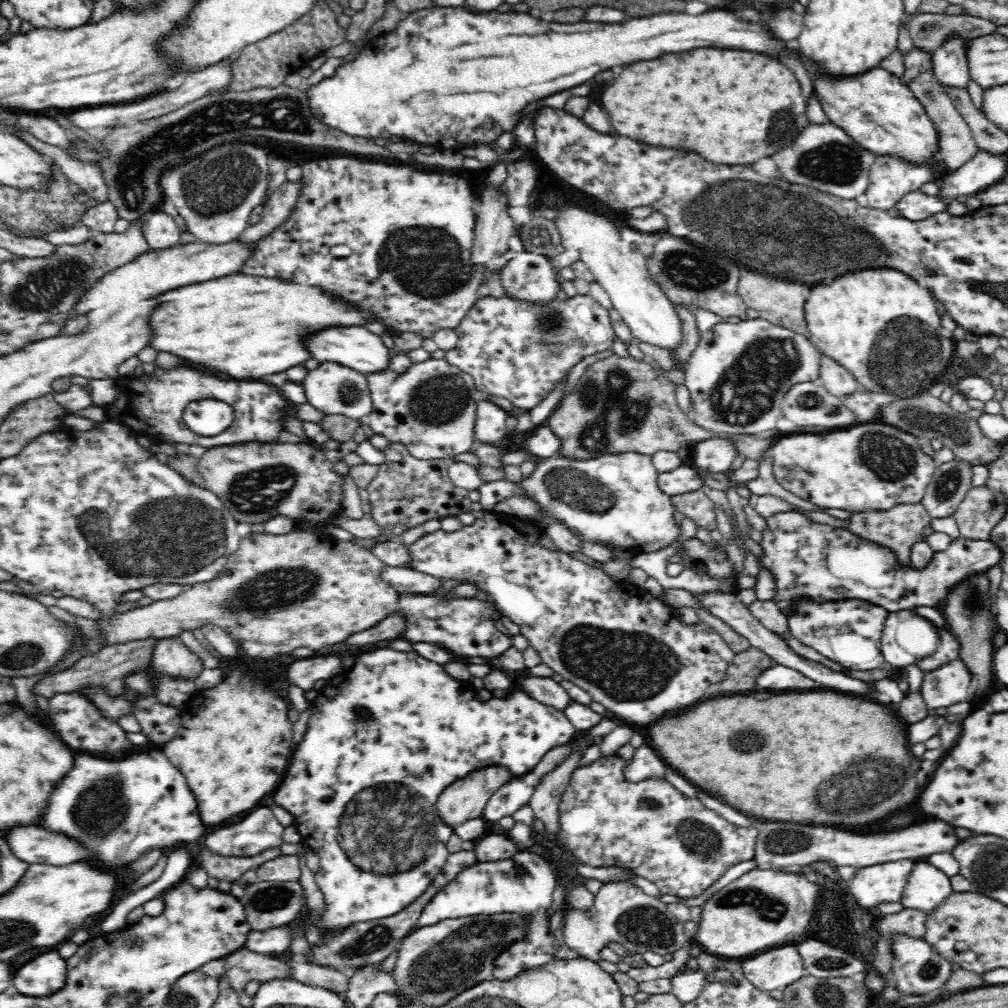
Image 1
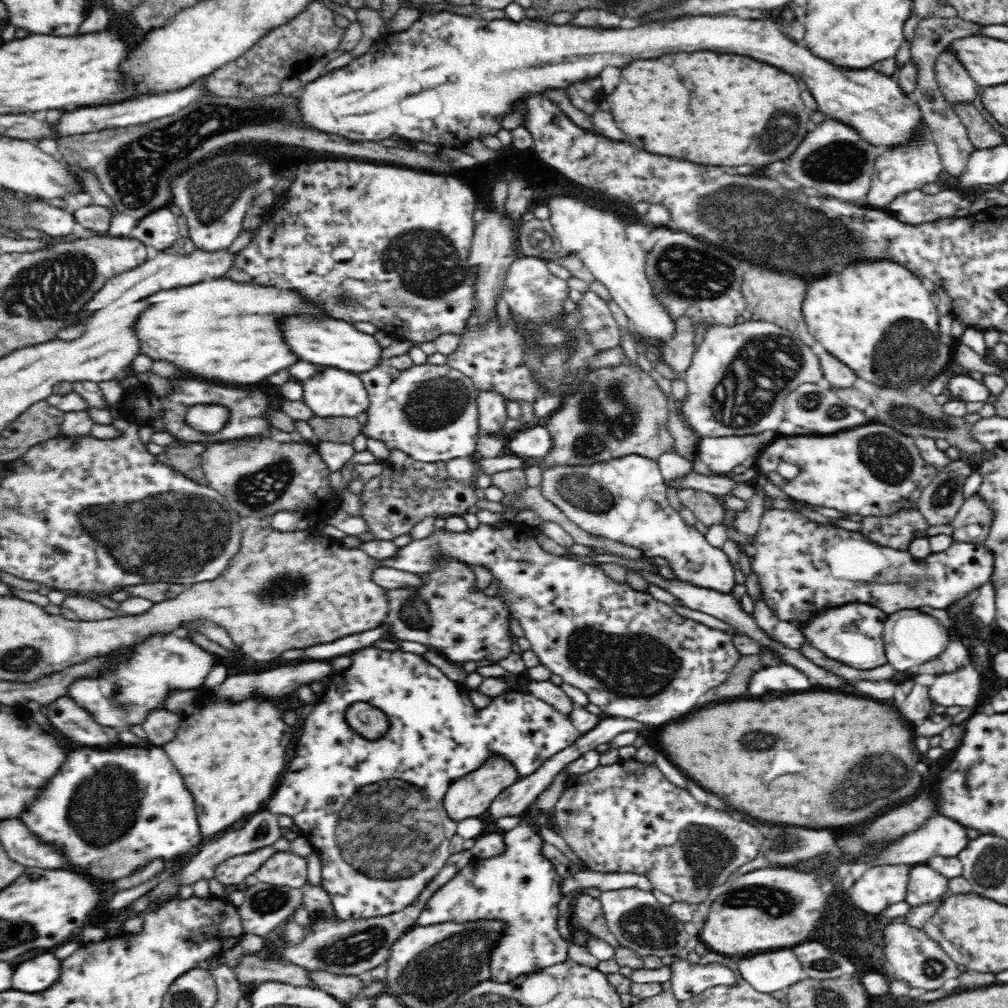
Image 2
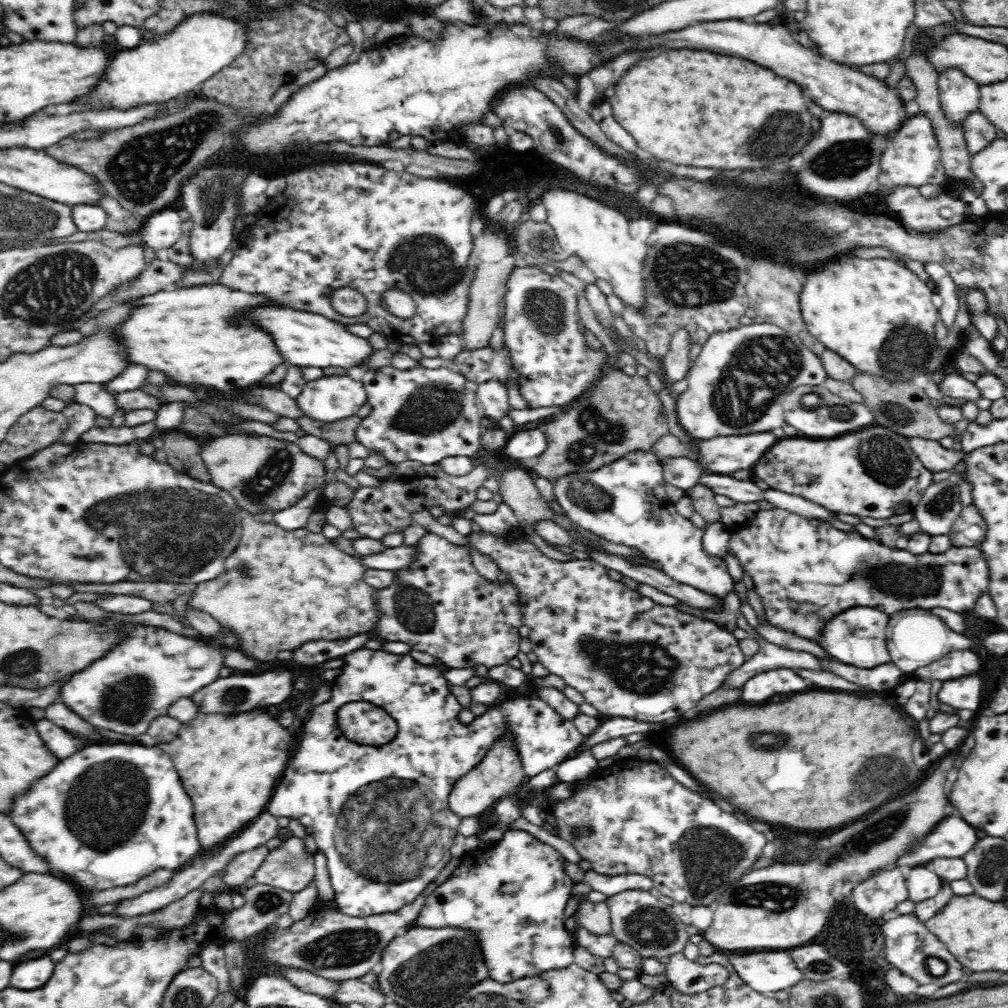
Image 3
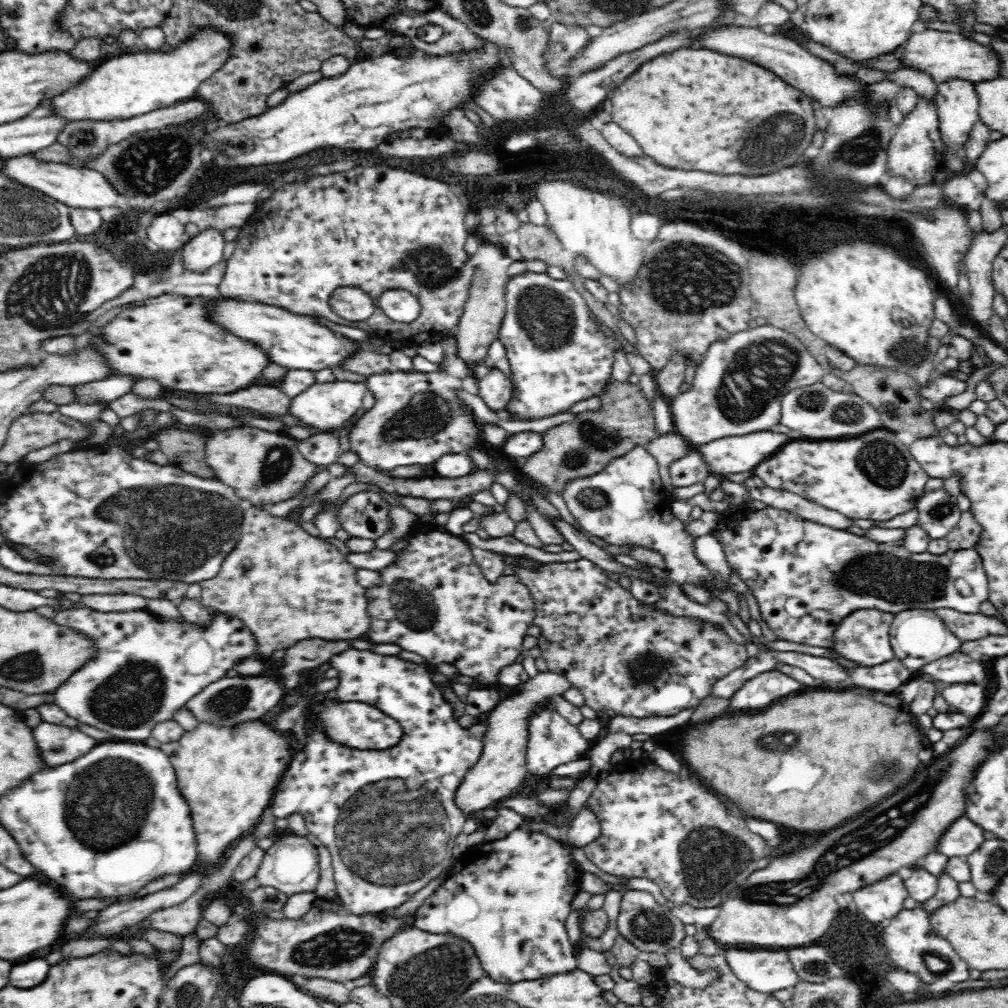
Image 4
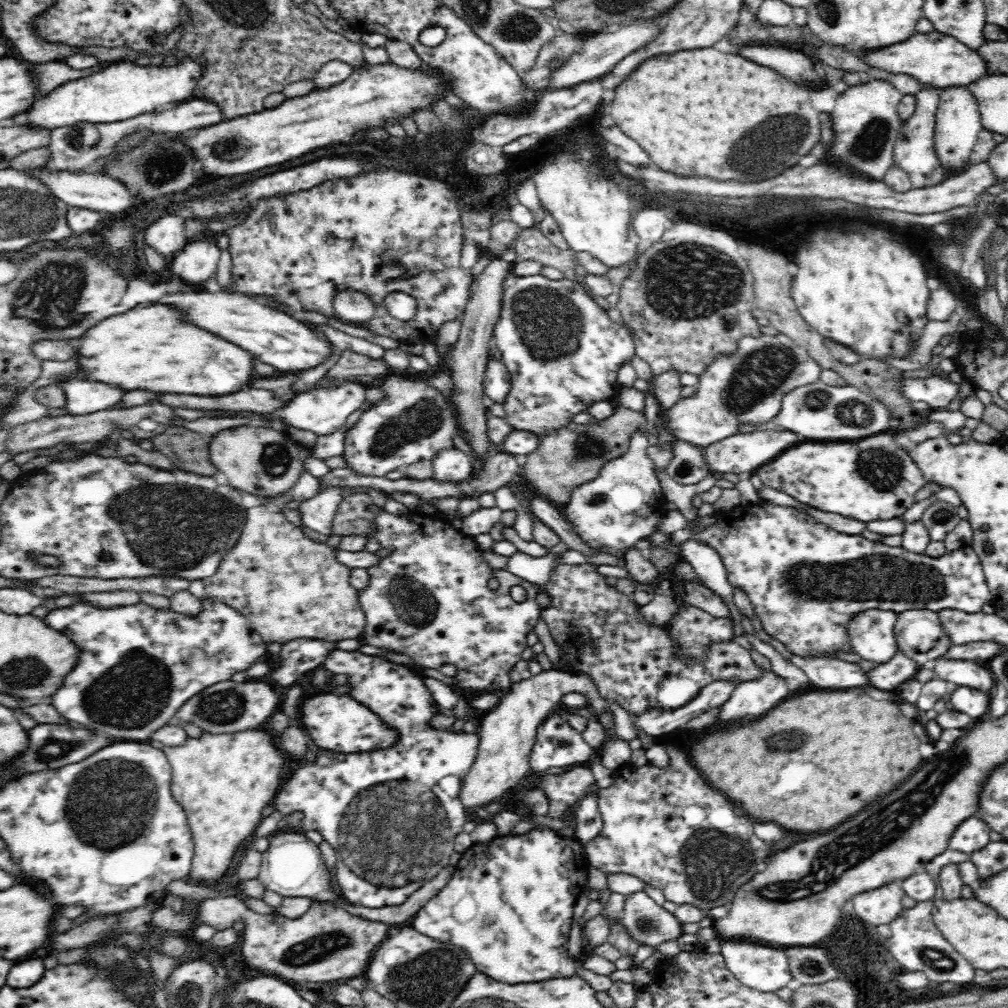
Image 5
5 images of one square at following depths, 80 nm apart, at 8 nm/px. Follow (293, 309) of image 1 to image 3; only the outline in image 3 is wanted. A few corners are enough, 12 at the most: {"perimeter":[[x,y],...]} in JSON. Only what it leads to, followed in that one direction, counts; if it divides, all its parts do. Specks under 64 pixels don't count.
{"perimeter":[[220,284],[154,293],[120,322],[126,366],[236,390],[284,360]]}

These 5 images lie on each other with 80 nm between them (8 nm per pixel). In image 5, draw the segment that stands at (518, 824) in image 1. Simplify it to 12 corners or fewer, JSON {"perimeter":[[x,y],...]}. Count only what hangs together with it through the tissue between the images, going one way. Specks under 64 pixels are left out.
{"perimeter":[[474,843],[412,929],[501,983],[574,976],[585,845]]}

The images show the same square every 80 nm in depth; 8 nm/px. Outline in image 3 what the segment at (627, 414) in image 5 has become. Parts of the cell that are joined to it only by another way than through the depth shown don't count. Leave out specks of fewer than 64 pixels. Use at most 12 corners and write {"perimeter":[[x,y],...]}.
{"perimeter":[[612,366],[523,464],[553,483],[669,434],[648,381]]}

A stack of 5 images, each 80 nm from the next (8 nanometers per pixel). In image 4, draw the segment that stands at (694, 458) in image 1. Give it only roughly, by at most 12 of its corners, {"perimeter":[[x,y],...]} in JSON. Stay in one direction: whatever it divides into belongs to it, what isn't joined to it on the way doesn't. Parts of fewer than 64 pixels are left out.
{"perimeter":[[730,436],[696,450],[717,476],[752,471],[792,438]]}

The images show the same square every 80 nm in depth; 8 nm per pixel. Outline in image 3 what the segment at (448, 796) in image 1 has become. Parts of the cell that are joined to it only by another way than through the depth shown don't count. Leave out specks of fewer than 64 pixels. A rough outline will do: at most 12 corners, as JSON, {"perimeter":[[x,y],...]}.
{"perimeter":[[508,724],[486,756],[454,783],[462,818],[491,810],[525,777]]}

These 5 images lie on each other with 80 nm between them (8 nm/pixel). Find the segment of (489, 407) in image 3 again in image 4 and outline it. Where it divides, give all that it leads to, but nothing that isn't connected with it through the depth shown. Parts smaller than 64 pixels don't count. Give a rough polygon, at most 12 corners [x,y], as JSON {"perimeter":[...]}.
{"perimeter":[[492,365],[477,383],[495,413],[506,409],[513,388],[510,376]]}

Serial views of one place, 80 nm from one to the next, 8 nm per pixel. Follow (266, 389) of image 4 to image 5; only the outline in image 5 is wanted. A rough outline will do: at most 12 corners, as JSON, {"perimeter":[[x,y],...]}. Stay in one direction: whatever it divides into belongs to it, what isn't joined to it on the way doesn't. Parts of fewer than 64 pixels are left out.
{"perimeter":[[268,390],[228,396],[158,396],[173,409],[272,412],[284,404]]}

